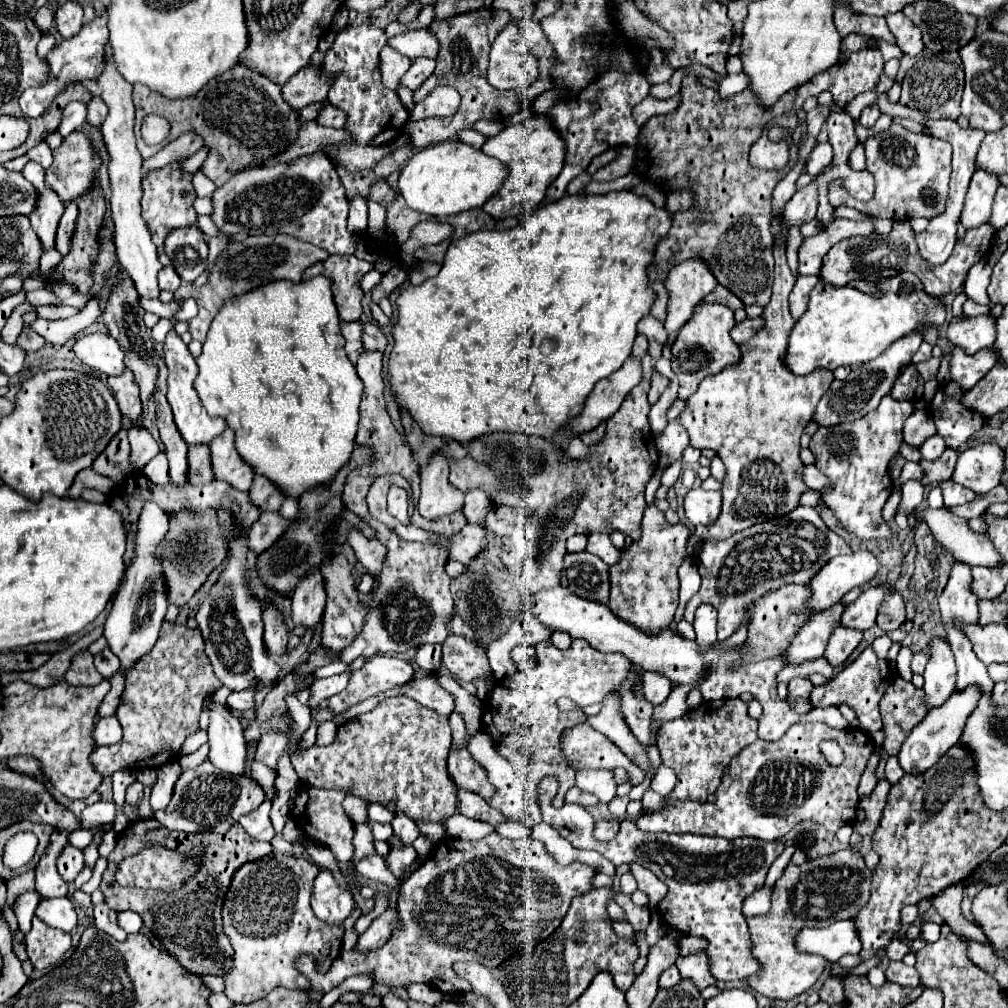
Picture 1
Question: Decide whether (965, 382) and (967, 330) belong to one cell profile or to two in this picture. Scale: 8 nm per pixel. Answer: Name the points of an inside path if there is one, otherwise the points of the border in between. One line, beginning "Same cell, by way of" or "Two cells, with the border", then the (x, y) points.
Two cells, with the border (954, 347), (958, 347), (959, 349), (961, 349), (961, 351), (964, 351), (965, 355), (972, 355), (976, 352), (979, 352), (981, 349), (992, 347)

